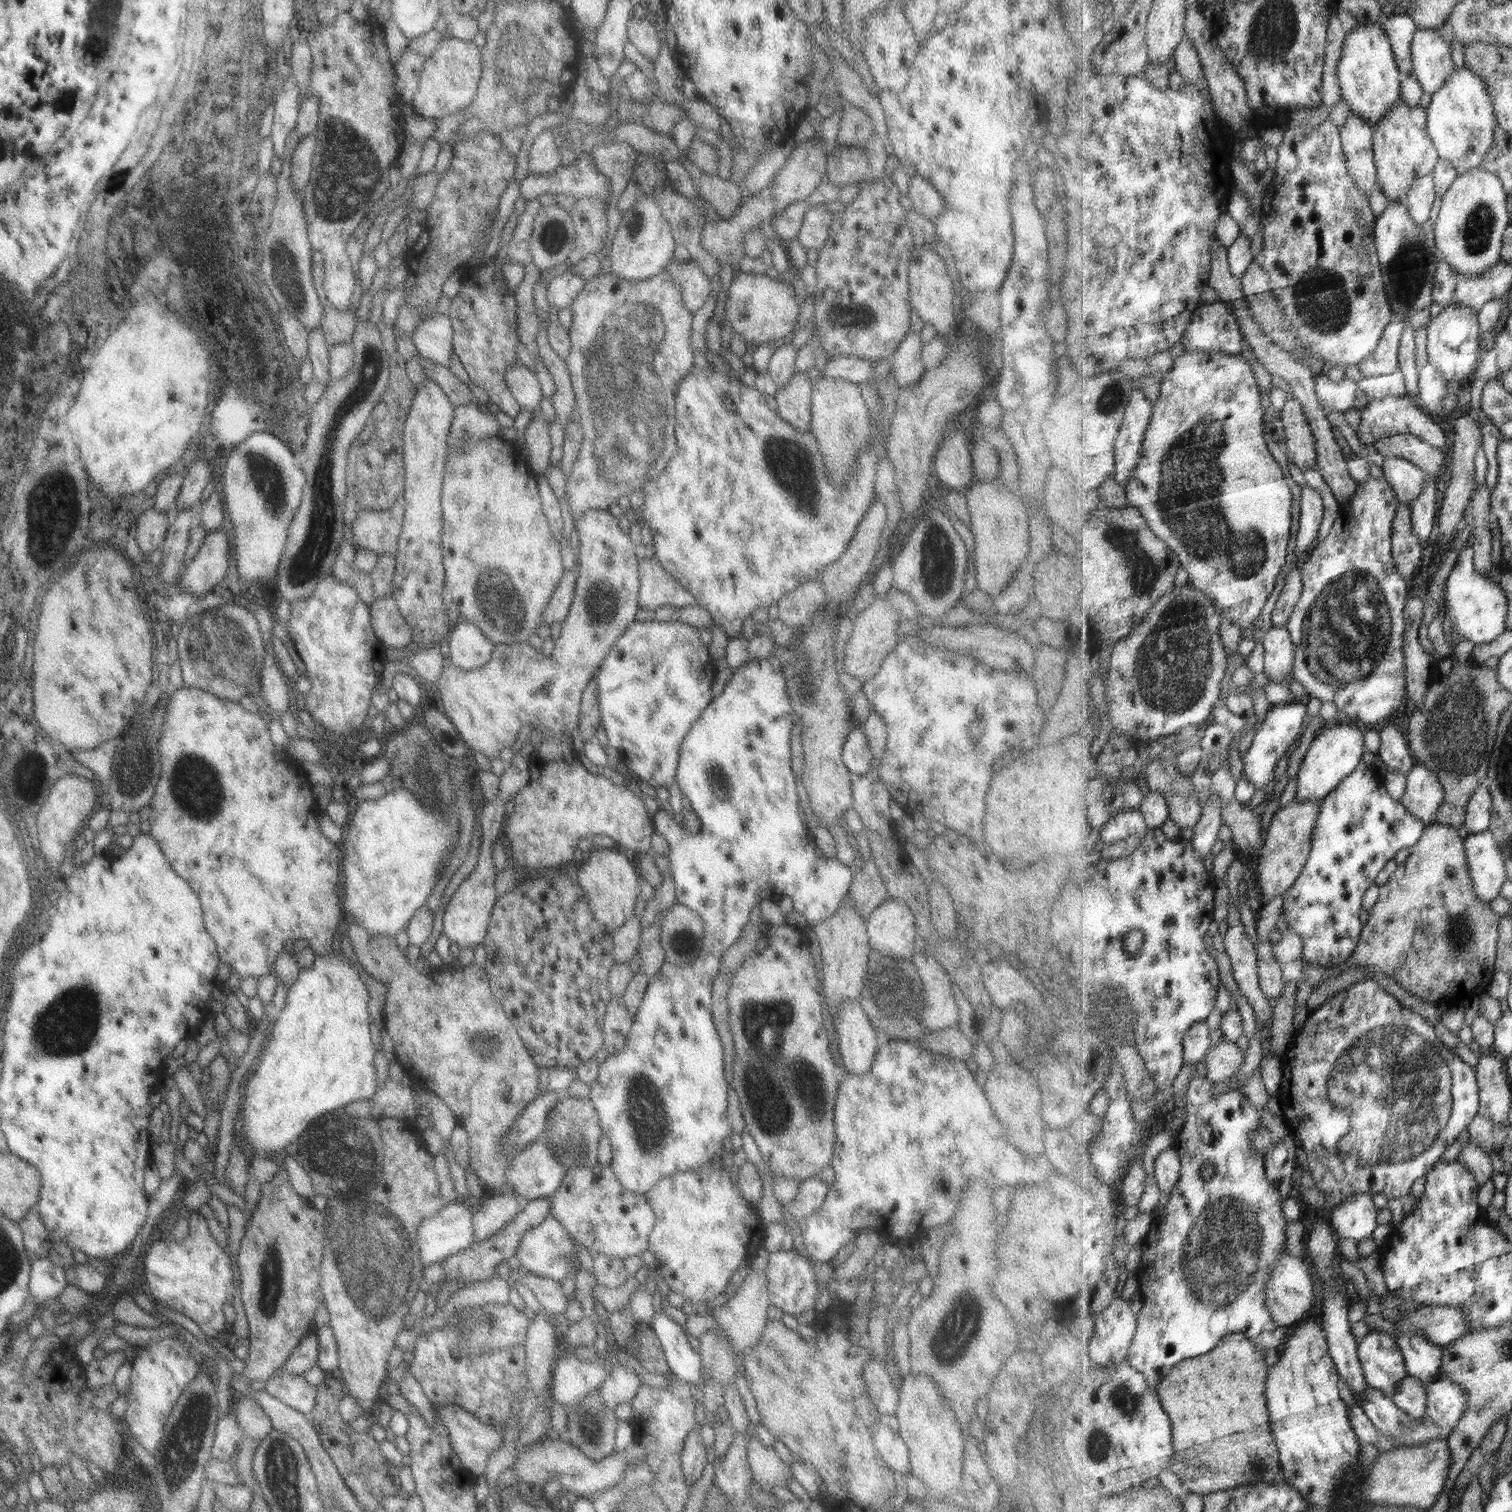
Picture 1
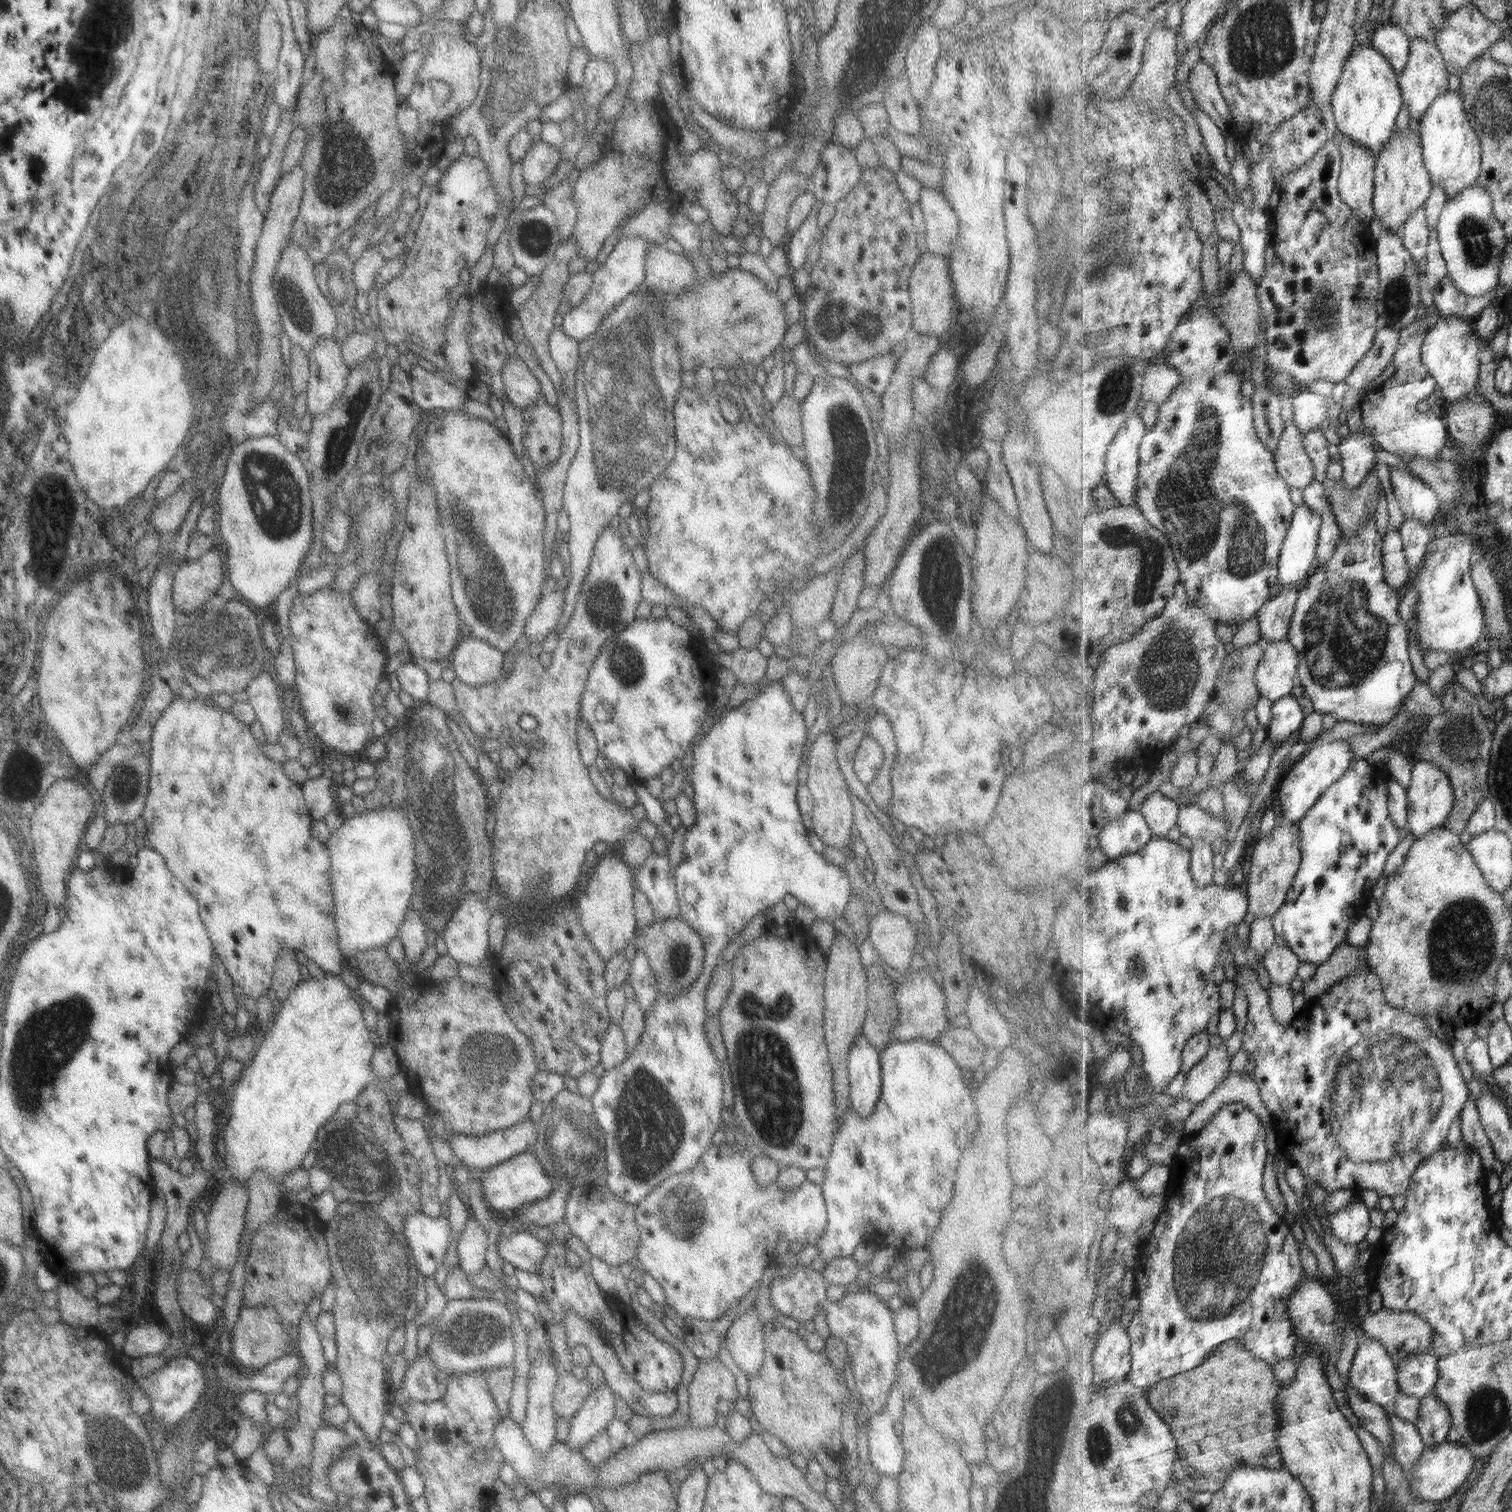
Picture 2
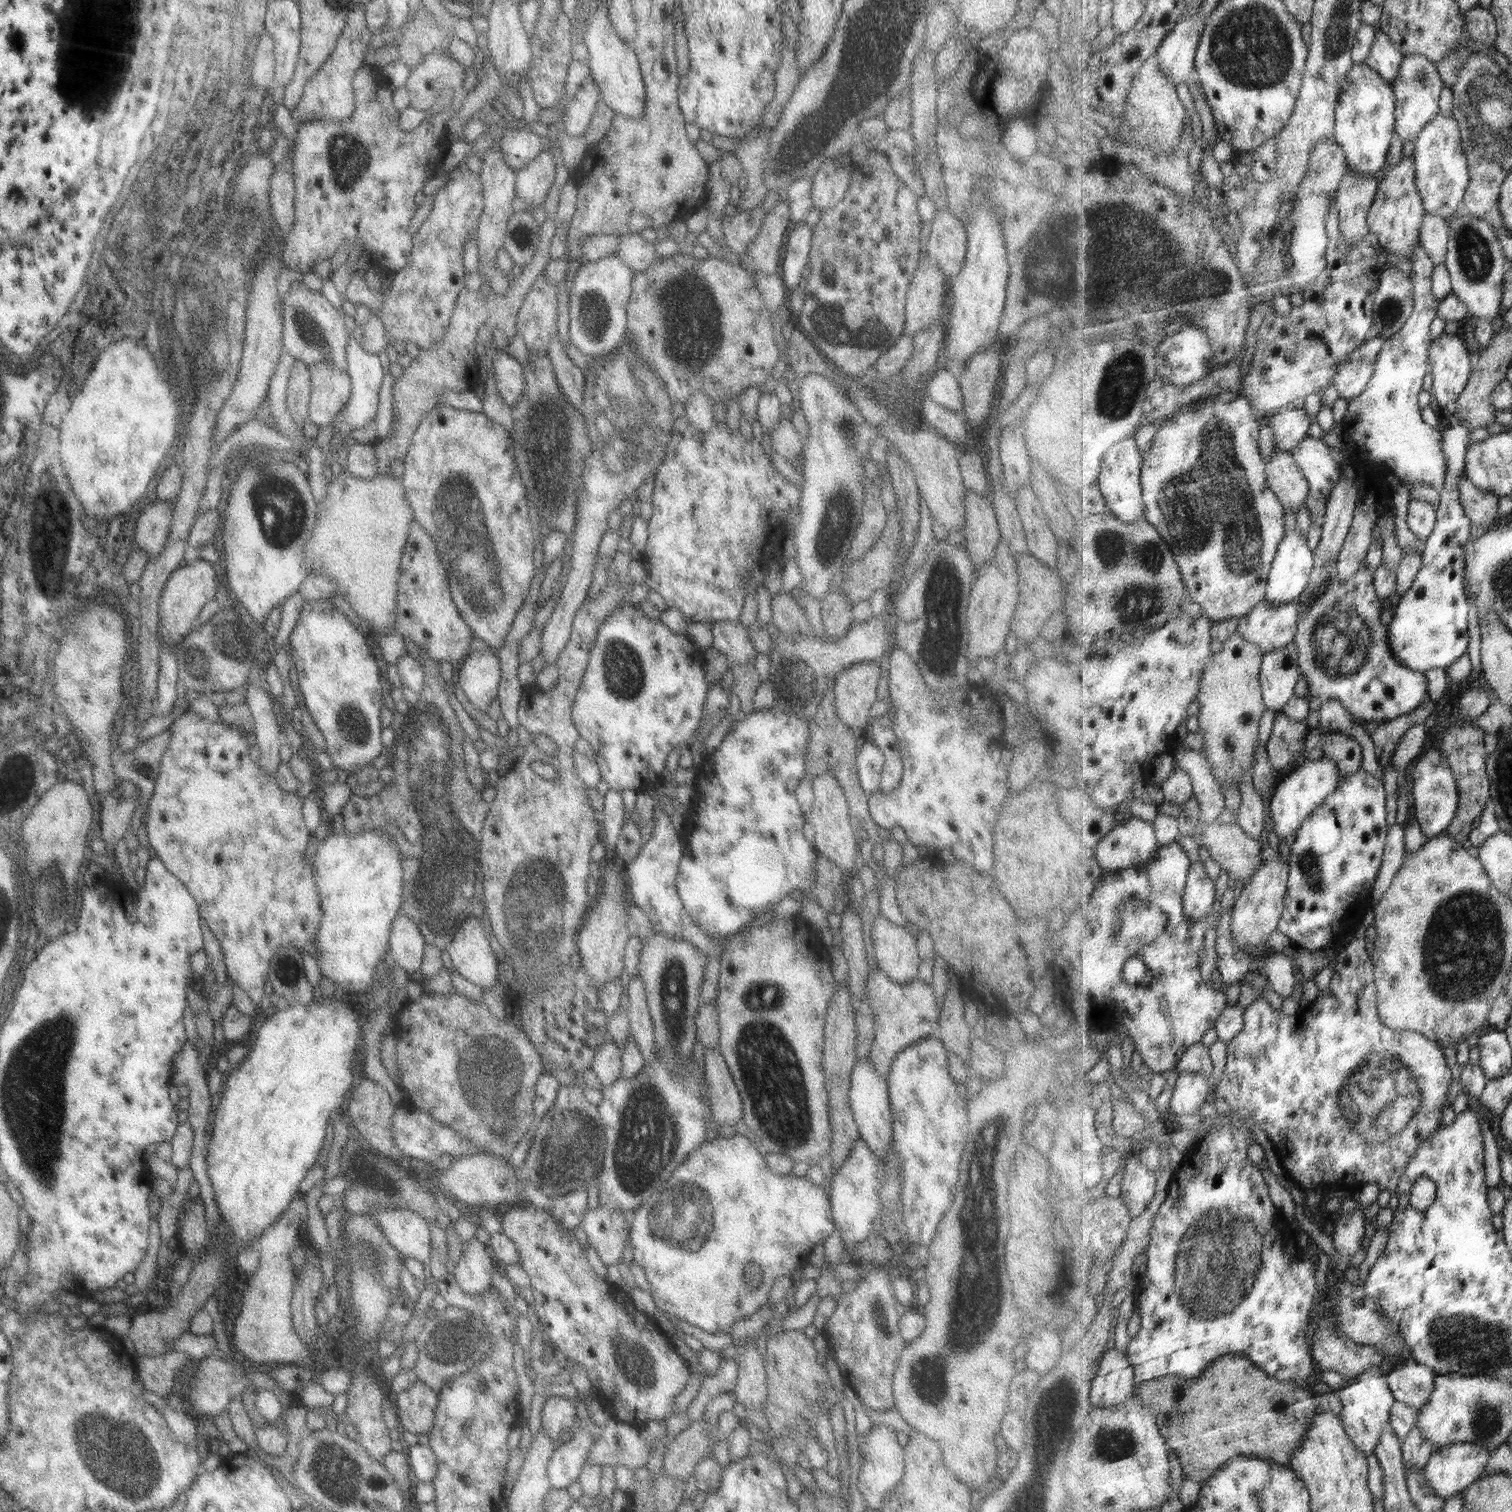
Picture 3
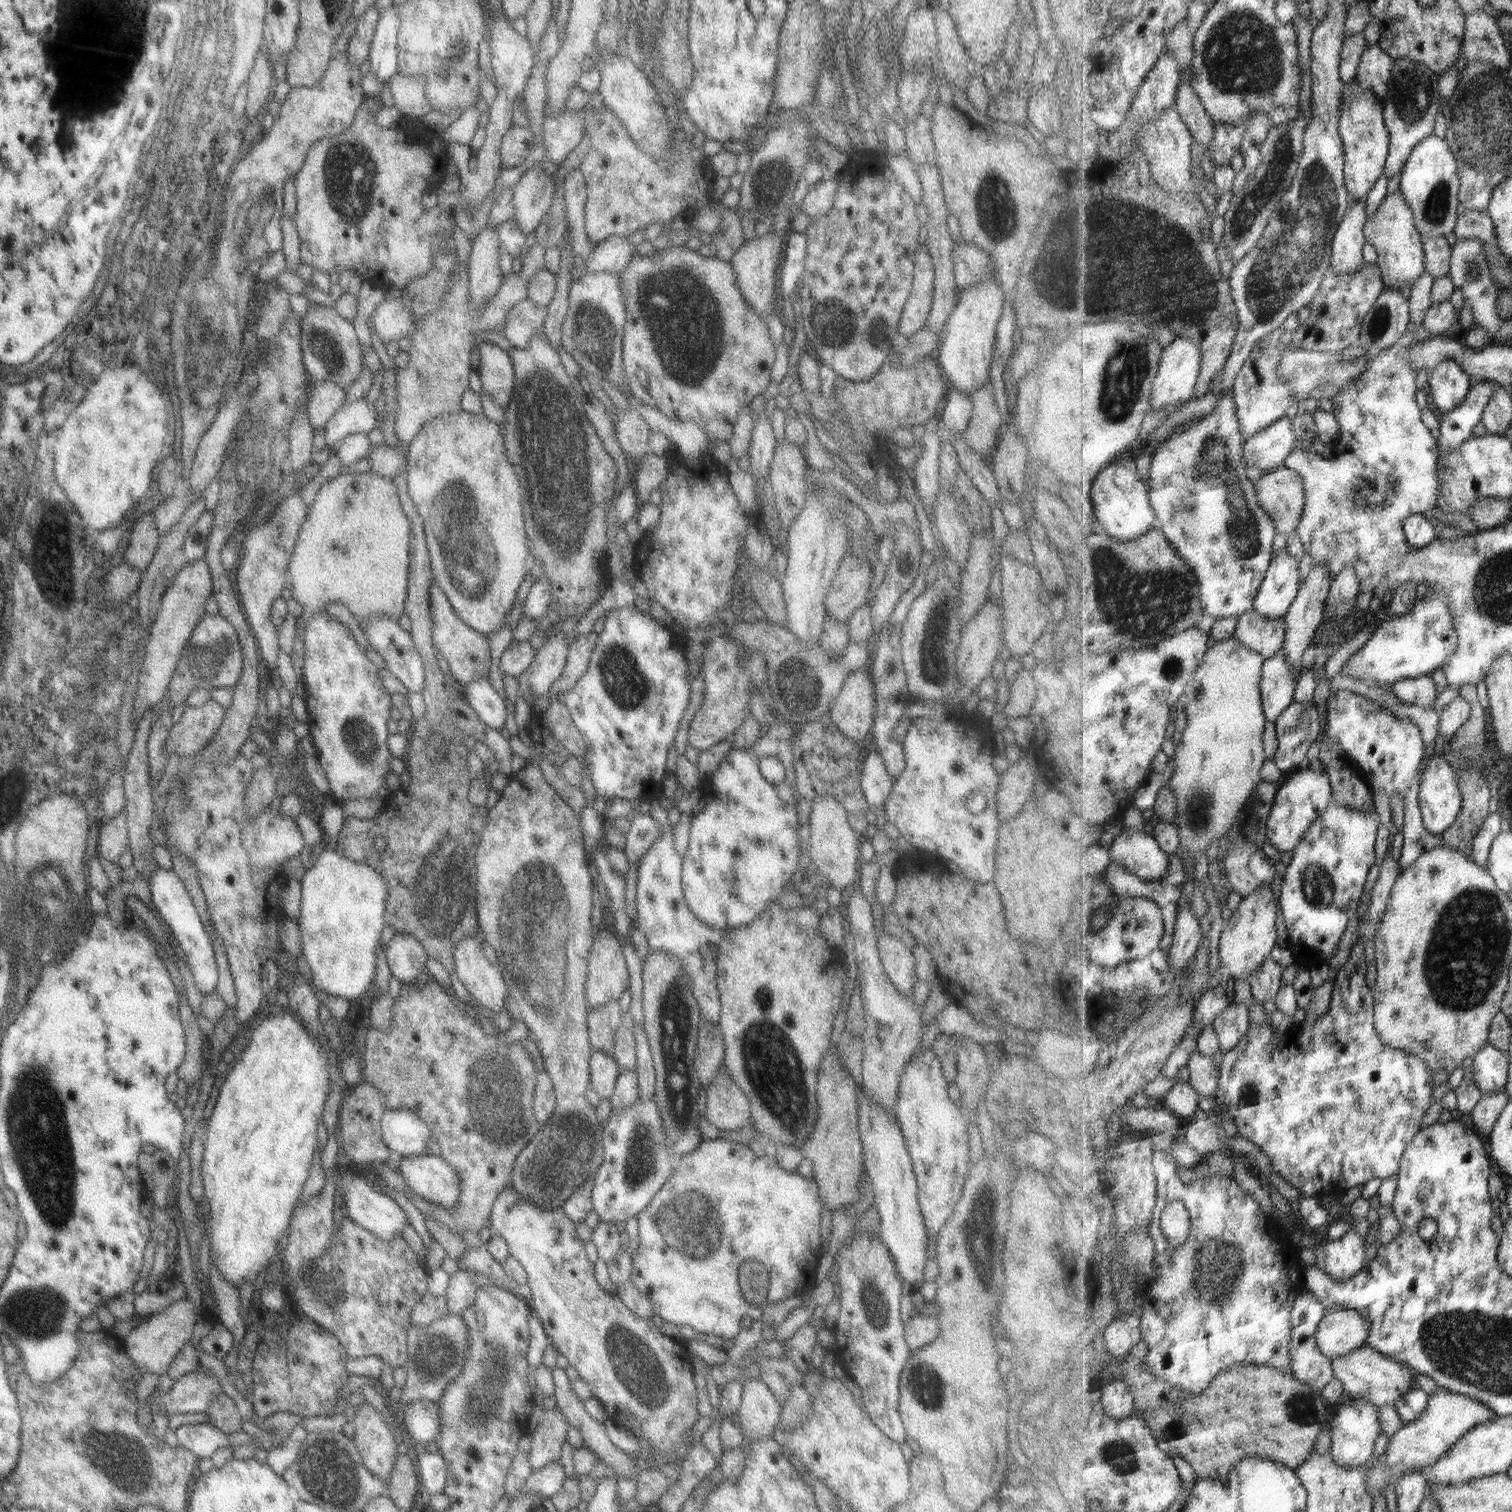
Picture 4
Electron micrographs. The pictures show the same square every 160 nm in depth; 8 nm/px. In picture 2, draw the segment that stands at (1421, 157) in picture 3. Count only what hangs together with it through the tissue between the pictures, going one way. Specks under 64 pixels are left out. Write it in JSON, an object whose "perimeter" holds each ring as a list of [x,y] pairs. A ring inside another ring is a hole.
{"perimeter":[[[1458,90],[1449,91],[1437,98],[1420,124],[1423,157],[1430,171],[1432,184],[1444,188],[1449,199],[1458,196],[1462,190],[1471,188],[1478,182],[1483,171],[1483,147],[1477,135],[1478,129],[1472,121],[1473,117],[1467,113],[1467,106],[1463,105],[1463,93]]]}

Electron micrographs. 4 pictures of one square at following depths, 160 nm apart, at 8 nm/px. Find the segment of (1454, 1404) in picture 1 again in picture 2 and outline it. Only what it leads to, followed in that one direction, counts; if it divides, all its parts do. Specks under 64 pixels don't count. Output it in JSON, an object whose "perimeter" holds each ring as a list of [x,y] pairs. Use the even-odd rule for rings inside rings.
{"perimeter":[[[1436,1393],[1422,1400],[1416,1425],[1426,1446],[1447,1441],[1452,1425],[1451,1411]]]}

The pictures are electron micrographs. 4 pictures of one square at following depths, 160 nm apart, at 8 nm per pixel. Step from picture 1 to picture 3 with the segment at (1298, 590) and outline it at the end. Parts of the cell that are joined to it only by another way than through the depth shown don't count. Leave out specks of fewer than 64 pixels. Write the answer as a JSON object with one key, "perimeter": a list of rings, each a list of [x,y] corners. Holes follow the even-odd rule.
{"perimeter":[[[1264,601],[1247,617],[1238,618],[1238,633],[1264,653],[1283,649],[1295,641],[1301,612],[1299,602],[1273,605]]]}

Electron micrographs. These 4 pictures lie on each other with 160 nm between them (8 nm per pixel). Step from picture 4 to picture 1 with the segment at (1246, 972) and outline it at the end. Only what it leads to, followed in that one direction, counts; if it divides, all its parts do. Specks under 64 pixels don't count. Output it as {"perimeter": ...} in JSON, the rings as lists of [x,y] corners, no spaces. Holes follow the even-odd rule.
{"perimeter":[[[1294,798],[1275,812],[1265,835],[1265,846],[1255,861],[1256,885],[1262,906],[1284,894],[1298,881],[1313,850],[1312,836],[1320,813],[1320,801],[1297,802]]]}

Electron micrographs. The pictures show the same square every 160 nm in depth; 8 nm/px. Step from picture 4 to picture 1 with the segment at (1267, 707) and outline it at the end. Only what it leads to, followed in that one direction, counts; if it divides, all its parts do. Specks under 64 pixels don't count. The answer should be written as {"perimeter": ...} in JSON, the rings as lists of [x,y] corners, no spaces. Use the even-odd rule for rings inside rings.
{"perimeter":[[[1272,626],[1261,641],[1264,644],[1264,673],[1270,678],[1271,682],[1289,686],[1291,679],[1287,674],[1289,672],[1293,673],[1296,659],[1295,644],[1293,643],[1289,629],[1287,627],[1277,628]]]}

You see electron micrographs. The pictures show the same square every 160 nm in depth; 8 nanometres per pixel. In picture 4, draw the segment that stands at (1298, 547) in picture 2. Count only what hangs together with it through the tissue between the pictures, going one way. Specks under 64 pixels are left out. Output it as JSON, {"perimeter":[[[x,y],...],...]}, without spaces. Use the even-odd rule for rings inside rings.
{"perimeter":[[[1283,549],[1273,557],[1253,610],[1267,618],[1286,617],[1300,588],[1299,561]]]}

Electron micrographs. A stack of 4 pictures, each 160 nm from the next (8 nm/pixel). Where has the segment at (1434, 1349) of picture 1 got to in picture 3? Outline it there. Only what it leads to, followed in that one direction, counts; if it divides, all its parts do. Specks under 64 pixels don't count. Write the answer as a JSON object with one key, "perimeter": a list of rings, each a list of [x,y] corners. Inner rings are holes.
{"perimeter":[[[1409,1358],[1405,1364],[1394,1367],[1388,1375],[1388,1385],[1395,1400],[1420,1411],[1431,1398],[1436,1378],[1437,1374],[1430,1366]]]}

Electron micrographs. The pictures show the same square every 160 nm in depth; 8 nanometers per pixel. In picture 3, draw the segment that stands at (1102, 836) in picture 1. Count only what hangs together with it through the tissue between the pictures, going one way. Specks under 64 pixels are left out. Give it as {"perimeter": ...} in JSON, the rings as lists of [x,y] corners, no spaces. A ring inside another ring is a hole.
{"perimeter":[[[1124,815],[1119,823],[1103,837],[1092,842],[1092,858],[1101,872],[1129,870],[1151,862],[1160,845],[1153,822]]]}

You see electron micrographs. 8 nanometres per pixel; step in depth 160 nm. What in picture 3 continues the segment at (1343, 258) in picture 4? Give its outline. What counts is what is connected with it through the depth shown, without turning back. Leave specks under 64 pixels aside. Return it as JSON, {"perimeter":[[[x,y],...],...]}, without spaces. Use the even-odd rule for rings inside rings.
{"perimeter":[[[1347,166],[1348,173],[1340,184],[1336,204],[1341,216],[1341,233],[1344,240],[1354,244],[1370,234],[1368,214],[1379,188],[1373,174],[1357,174]]]}

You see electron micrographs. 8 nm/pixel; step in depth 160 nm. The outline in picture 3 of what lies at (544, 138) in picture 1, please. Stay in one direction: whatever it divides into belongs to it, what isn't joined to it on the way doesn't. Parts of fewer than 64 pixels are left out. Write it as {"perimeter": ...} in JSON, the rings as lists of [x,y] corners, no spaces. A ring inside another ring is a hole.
{"perimeter":[[[545,148],[527,165],[515,171],[515,197],[525,202],[525,211],[542,206],[549,187],[554,183],[555,154]]]}

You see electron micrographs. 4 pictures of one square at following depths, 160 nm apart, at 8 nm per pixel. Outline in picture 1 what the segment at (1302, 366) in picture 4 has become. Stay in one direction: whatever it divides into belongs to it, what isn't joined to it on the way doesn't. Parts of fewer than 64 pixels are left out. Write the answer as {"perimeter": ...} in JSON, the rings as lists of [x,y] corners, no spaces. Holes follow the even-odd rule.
{"perimeter":[[[1403,321],[1390,322],[1369,358],[1359,366],[1364,377],[1371,378],[1399,372],[1399,344],[1405,330]]]}

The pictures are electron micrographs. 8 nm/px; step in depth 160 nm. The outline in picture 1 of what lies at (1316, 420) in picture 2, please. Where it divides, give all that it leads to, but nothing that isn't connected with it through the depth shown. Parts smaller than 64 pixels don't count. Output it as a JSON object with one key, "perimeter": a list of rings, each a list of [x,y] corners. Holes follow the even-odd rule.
{"perimeter":[[[1317,374],[1316,393],[1326,412],[1337,410],[1344,413],[1355,404],[1357,382],[1347,378],[1333,382],[1327,374]]]}

